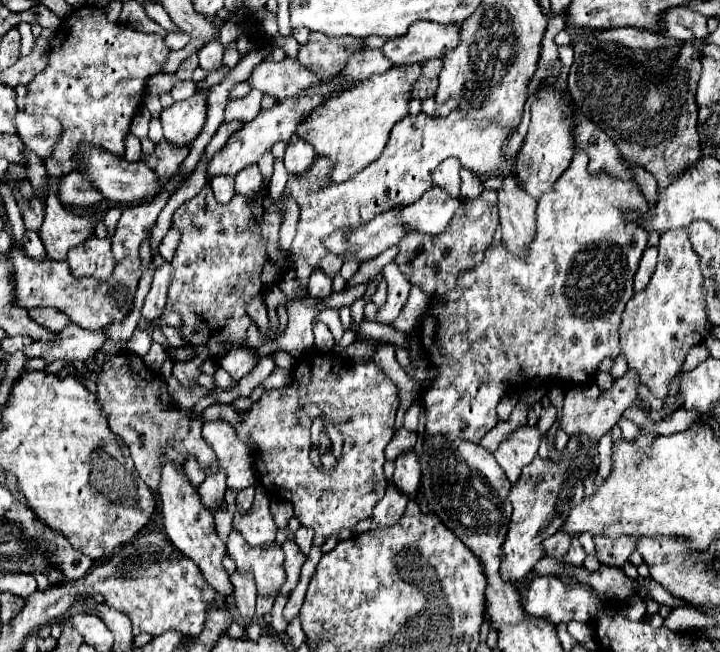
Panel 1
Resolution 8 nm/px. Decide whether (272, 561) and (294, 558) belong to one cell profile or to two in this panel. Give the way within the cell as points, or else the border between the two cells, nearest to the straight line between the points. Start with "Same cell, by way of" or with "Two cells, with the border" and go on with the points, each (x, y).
Two cells, with the border (278, 593), (280, 587), (282, 587), (283, 582), (285, 581), (285, 571), (283, 568), (285, 555), (282, 551), (281, 546)

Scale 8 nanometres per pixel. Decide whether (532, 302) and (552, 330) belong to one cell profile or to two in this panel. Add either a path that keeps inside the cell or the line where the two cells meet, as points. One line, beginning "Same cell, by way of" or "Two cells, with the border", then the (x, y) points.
Same cell, by way of (544, 315)

